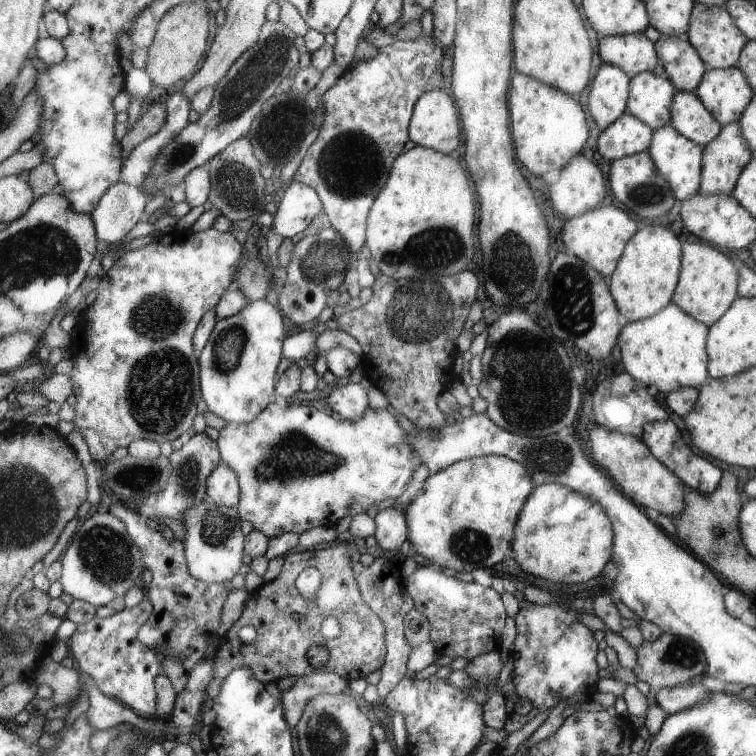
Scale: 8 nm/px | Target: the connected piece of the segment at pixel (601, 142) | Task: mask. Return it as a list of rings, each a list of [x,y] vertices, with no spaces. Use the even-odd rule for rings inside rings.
[[[623,114],[598,137],[598,151],[602,158],[616,161],[642,151],[647,151],[655,130],[633,114]]]

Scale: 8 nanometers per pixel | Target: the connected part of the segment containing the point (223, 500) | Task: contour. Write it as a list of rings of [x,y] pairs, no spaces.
[[[220,462],[215,472],[207,478],[207,500],[221,507],[234,508],[240,500],[238,476],[228,464]]]

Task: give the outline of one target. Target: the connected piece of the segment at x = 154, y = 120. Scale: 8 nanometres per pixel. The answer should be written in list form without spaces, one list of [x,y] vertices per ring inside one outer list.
[[[155,103],[144,114],[141,114],[133,128],[122,138],[124,154],[130,156],[130,152],[143,140],[156,134],[164,122],[166,122],[166,103]]]

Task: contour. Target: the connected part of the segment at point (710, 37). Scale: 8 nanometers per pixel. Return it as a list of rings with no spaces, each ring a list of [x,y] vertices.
[[[696,2],[692,10],[691,24],[685,36],[699,51],[699,56],[710,69],[725,69],[734,67],[742,56],[743,48],[747,45],[747,35],[736,25],[735,19],[724,6],[708,6]]]

